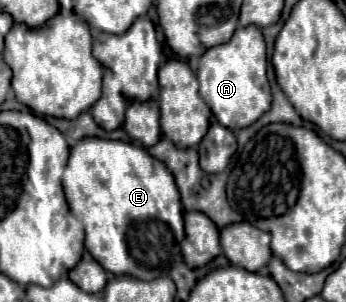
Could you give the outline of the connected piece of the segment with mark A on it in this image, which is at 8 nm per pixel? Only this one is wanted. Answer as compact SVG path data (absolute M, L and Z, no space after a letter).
M236 28L228 44L208 48L198 62L196 76L200 82L200 96L208 102L216 120L232 132L248 128L270 110L272 92L268 84L266 44L260 28Z

